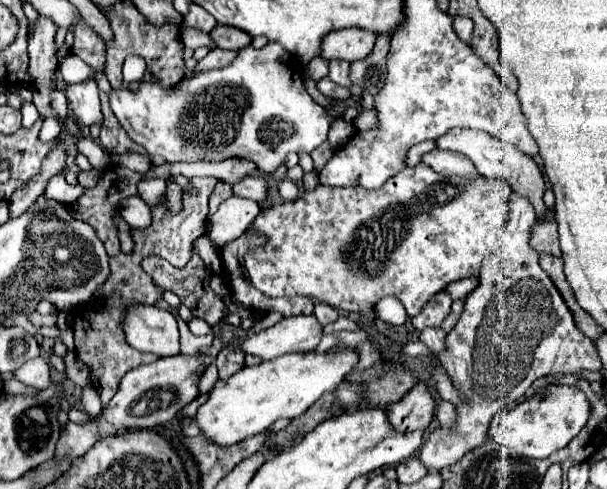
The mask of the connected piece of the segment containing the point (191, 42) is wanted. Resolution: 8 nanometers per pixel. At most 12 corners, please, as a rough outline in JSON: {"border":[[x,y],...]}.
{"border":[[184,30],[184,46],[196,50],[214,46],[212,38],[200,30]]}

